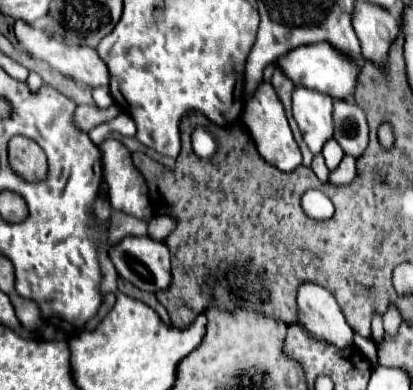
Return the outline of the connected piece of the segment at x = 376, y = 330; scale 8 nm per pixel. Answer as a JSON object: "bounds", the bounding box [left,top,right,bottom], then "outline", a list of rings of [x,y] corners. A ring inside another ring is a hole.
{"bounds":[371,313,384,347],"outline":[[[377,313],[373,314],[373,318],[371,322],[371,330],[372,330],[372,340],[377,347],[384,335],[383,319],[381,315]]]}

